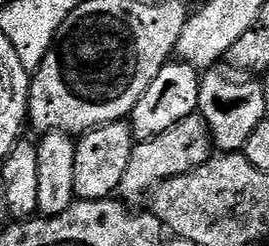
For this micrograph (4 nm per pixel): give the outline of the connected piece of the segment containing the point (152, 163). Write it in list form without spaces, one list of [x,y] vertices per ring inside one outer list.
[[[197,114],[184,118],[184,122],[176,122],[172,130],[164,130],[164,134],[156,134],[156,138],[135,143],[132,158],[128,158],[128,170],[124,170],[124,178],[120,178],[117,195],[127,205],[141,205],[138,203],[141,200],[143,203],[162,181],[196,170],[208,162],[211,155],[210,127]]]

